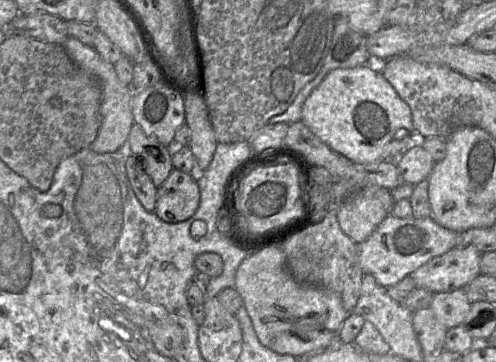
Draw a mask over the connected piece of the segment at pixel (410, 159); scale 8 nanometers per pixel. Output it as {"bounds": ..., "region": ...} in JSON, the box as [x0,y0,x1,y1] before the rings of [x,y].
{"bounds":[396,145,434,185],"region":[[[415,145],[396,160],[403,182],[410,185],[427,179],[434,164],[431,155],[421,145]]]}

